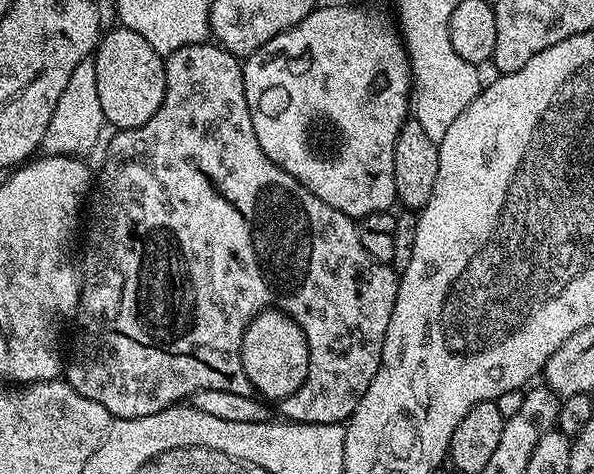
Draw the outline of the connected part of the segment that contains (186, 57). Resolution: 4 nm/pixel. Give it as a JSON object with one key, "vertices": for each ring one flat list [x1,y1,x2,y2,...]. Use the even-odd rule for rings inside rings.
{"vertices":[[217,43,185,45,172,51,165,58,166,94,164,103,148,123,135,129,120,129,113,135,102,161,102,170,96,173,96,188,88,205,90,226,85,226,86,250,80,253,80,276,82,297,78,300,78,312,72,318,72,325,78,328,74,346,64,361,64,380,84,399,100,403,110,412,111,418,136,419,144,415,156,415,172,405,193,398,196,391,233,391,236,395,251,395,252,388,242,371,241,341,249,323,262,310,278,310,295,318,310,349,310,362,306,381,298,392,281,402,281,416,287,422,299,425,336,425,345,423,356,411,364,391,372,383,382,362,384,335,392,319,394,304,398,298,399,274,387,262,372,259,364,251,362,235,355,218,328,207,308,187,304,187,288,175,260,147,256,131,252,127,252,115,248,111,246,81,242,77,243,62,232,56]]}

